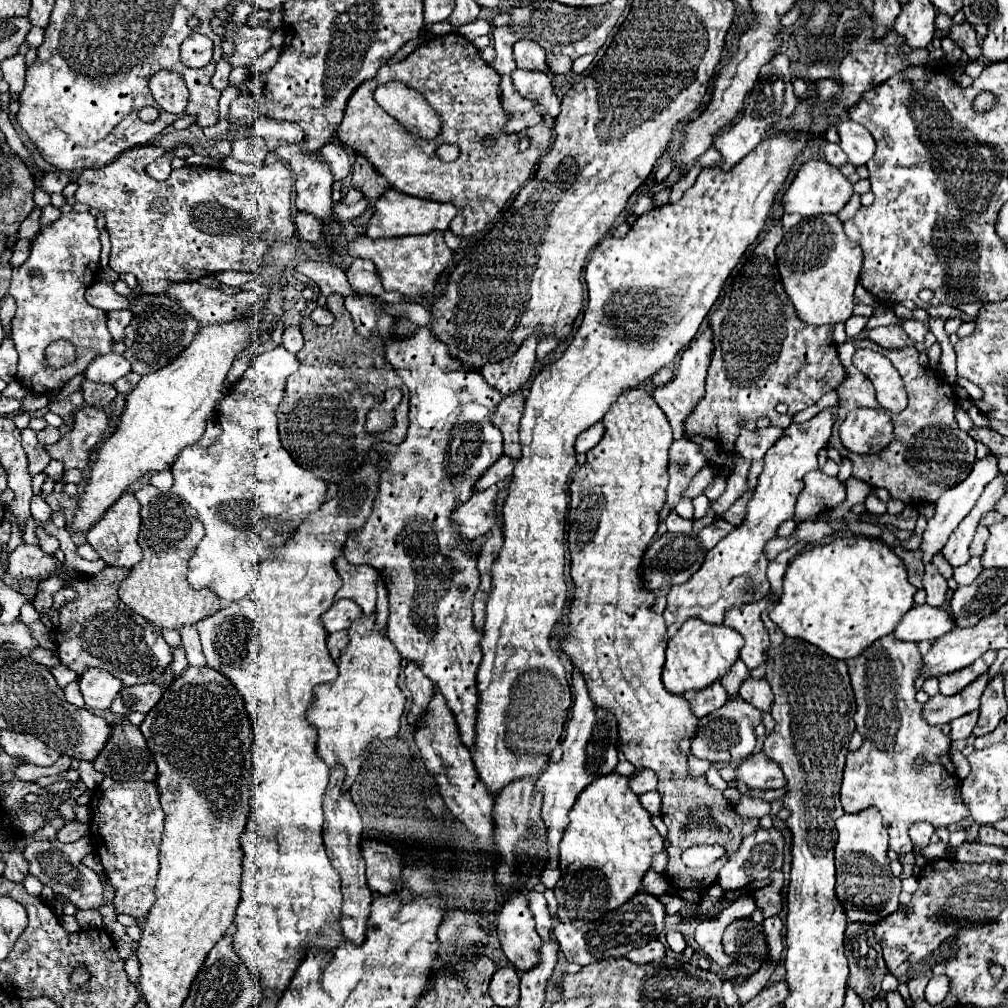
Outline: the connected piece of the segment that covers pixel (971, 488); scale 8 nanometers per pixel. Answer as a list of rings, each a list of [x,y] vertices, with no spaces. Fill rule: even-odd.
[[[995,454],[985,456],[985,458],[981,458],[981,460],[977,460],[977,462],[973,464],[971,474],[969,474],[963,482],[959,482],[957,486],[953,486],[951,490],[947,490],[947,492],[937,500],[937,504],[935,504],[937,512],[935,512],[935,516],[927,522],[927,528],[925,528],[925,532],[923,532],[923,544],[921,544],[921,550],[923,550],[923,562],[925,562],[925,564],[931,562],[933,554],[937,554],[937,552],[945,546],[947,538],[949,538],[951,532],[957,528],[957,524],[961,522],[963,514],[969,514],[969,510],[975,506],[977,498],[981,496],[983,488],[995,478],[995,474],[999,474],[999,468],[997,468],[997,456],[995,456]]]

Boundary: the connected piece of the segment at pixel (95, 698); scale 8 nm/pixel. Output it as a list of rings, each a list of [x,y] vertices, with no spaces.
[[[91,668],[79,678],[79,688],[81,688],[81,694],[85,698],[87,708],[107,710],[111,706],[113,698],[123,688],[123,684],[113,674],[99,670],[99,668]]]

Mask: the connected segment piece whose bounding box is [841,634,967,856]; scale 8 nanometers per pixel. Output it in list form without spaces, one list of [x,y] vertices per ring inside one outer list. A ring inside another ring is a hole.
[[[889,634],[867,646],[863,654],[847,660],[857,698],[855,724],[865,740],[857,752],[847,754],[841,804],[845,812],[875,806],[889,832],[889,848],[899,856],[913,852],[909,828],[915,822],[923,820],[947,826],[967,816],[961,796],[955,794],[959,778],[947,756],[951,744],[949,724],[927,724],[923,704],[915,700],[915,680],[919,676],[917,658],[921,658],[917,644],[899,642]]]

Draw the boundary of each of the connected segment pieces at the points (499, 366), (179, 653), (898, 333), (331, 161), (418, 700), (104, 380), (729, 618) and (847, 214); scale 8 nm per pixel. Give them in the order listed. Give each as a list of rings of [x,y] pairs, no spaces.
[[[531,334],[521,342],[517,352],[509,358],[503,358],[493,364],[485,364],[481,368],[483,378],[495,386],[503,396],[515,392],[525,386],[527,378],[535,368],[535,348],[539,344],[539,336]]]
[[[173,648],[173,660],[171,660],[171,674],[173,678],[179,678],[179,674],[183,674],[183,670],[187,668],[187,658],[185,658],[185,648]]]
[[[899,324],[873,328],[873,330],[869,330],[869,338],[871,338],[875,344],[879,344],[879,346],[883,346],[883,348],[891,348],[891,350],[903,348],[903,346],[913,346],[913,344],[915,344],[915,340],[909,338]]]
[[[333,142],[325,144],[319,150],[319,158],[323,158],[331,166],[335,180],[343,180],[351,170],[351,156],[347,154],[347,150],[341,144],[333,144]]]
[[[409,662],[405,668],[405,684],[411,692],[411,716],[409,722],[415,722],[425,714],[429,700],[433,698],[433,682],[419,670],[415,662]]]
[[[111,352],[91,362],[91,366],[87,366],[85,370],[85,378],[99,384],[115,384],[119,378],[125,378],[129,372],[131,372],[129,362],[123,356]]]
[[[767,600],[749,602],[739,608],[731,608],[725,614],[727,626],[739,630],[745,644],[739,652],[739,658],[747,664],[749,670],[761,666],[765,662],[765,650],[769,646],[769,632],[761,620],[761,612],[767,606]]]
[[[853,194],[851,200],[849,200],[849,202],[843,206],[843,210],[839,212],[839,218],[843,218],[843,222],[849,220],[849,218],[853,218],[855,212],[859,210],[859,206],[861,206],[861,202],[859,202],[859,194]]]

